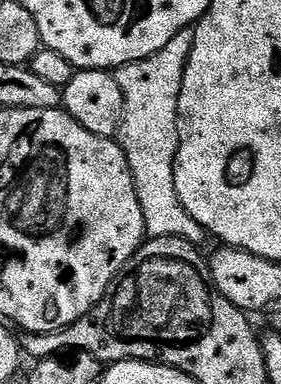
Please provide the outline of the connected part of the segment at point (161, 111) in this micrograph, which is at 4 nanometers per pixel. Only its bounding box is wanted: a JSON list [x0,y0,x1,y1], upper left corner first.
[114,27,210,246]

